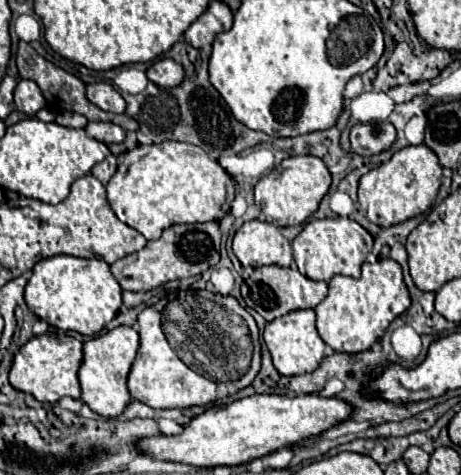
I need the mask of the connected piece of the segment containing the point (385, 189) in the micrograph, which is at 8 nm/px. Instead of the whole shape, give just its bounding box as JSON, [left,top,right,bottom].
[358,146,442,226]

